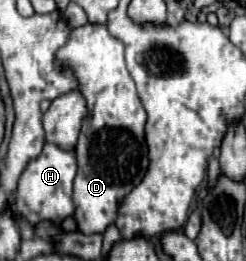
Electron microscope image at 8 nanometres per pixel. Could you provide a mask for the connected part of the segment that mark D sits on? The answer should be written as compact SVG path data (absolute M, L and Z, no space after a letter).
M83 25L73 29L57 57L79 79L79 91L87 99L89 115L77 141L77 177L73 187L77 229L85 235L103 233L117 219L119 201L141 183L149 159L145 143L147 113L137 97L135 83L125 67L123 43L107 33L105 25Z

